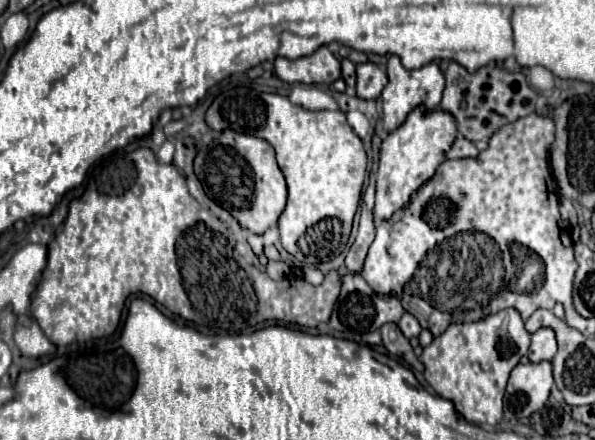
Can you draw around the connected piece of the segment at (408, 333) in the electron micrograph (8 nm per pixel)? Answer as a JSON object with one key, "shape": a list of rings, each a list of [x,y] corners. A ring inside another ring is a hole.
{"shape":[[[404,313],[404,315],[400,317],[398,327],[400,327],[400,331],[404,333],[404,337],[406,337],[406,339],[418,337],[418,335],[420,335],[420,331],[422,331],[422,327],[418,325],[418,321],[416,321],[410,313]]]}

